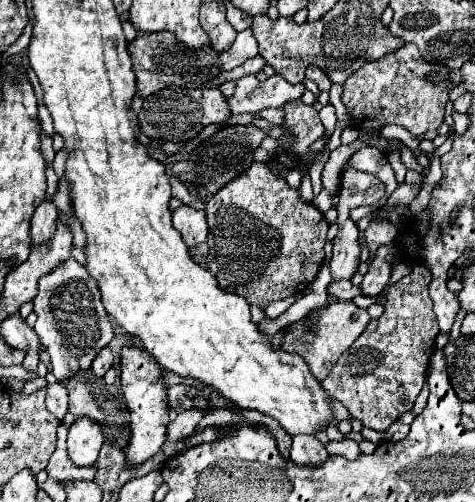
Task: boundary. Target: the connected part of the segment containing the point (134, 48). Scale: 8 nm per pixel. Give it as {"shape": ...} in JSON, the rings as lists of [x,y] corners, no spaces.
{"shape":[[[159,31],[159,33],[137,33],[137,37],[129,43],[129,55],[133,59],[133,71],[137,77],[137,97],[149,97],[155,91],[161,91],[165,87],[187,87],[187,89],[205,89],[213,79],[217,79],[223,69],[219,67],[219,51],[213,47],[201,47],[201,49],[185,49],[171,31]]]}

